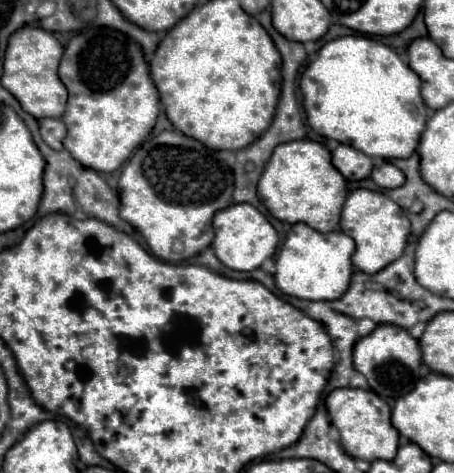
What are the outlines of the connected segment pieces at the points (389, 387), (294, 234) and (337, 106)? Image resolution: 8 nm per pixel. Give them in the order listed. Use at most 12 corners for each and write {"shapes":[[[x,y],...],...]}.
{"shapes":[[[377,325],[353,347],[371,391],[407,395],[421,349],[403,327]],[[291,227],[275,283],[309,301],[339,299],[355,243],[341,231]],[[333,39],[307,123],[369,157],[415,153],[421,81],[391,47]]]}

